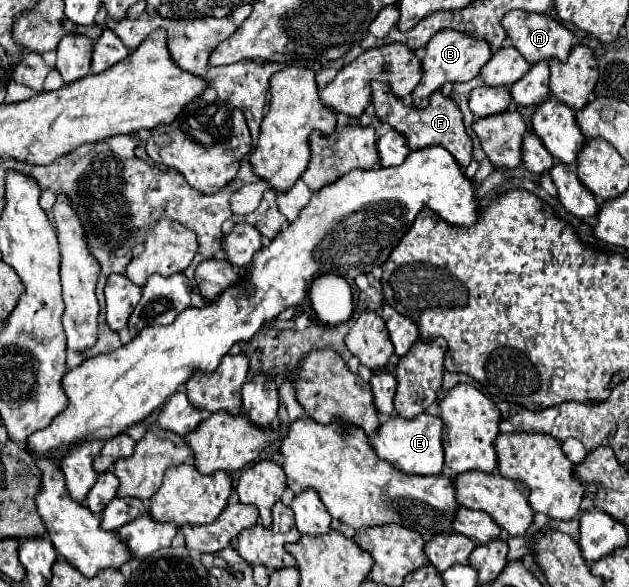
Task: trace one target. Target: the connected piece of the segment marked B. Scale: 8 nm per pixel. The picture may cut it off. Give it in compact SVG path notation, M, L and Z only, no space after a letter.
M441 29L437 31L429 43L427 43L427 53L421 59L423 65L423 77L421 83L417 85L417 89L413 91L413 103L417 107L425 107L429 103L429 95L437 89L443 87L443 81L469 81L473 79L479 69L491 59L491 47L487 41L471 37L467 33L461 31L453 31L453 29Z

